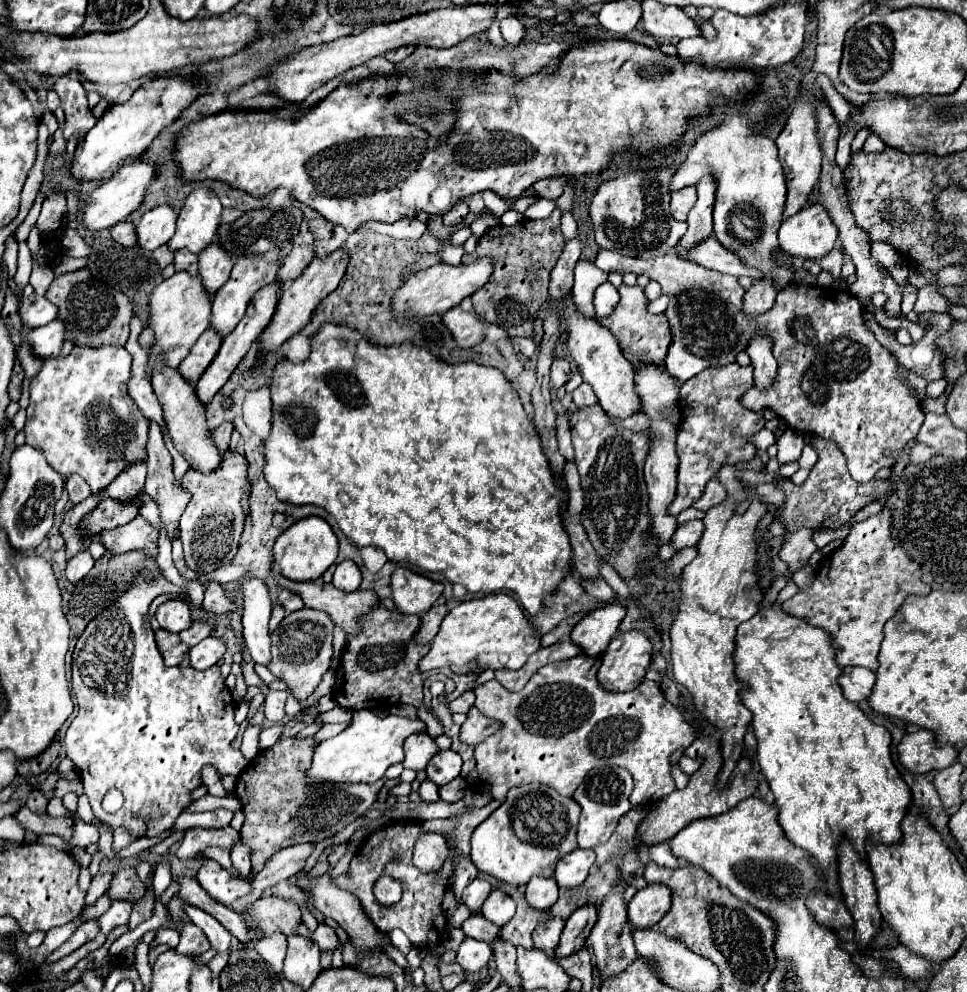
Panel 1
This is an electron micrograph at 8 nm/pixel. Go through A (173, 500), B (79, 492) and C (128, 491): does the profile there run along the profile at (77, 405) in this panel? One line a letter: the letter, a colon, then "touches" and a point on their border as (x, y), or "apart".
A: touches (146, 440)
B: touches (83, 479)
C: touches (123, 470)

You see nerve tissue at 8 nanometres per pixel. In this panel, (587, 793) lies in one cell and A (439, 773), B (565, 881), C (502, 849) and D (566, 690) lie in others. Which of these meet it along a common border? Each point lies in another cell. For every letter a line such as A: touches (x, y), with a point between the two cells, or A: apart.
A: apart
B: touches (585, 848)
C: touches (578, 819)
D: touches (613, 765)

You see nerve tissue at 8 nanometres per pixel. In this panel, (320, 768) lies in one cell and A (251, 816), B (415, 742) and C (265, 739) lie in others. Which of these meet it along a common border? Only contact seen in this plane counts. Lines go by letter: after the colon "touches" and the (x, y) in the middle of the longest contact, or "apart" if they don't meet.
A: touches (332, 783)
B: touches (404, 741)
C: apart

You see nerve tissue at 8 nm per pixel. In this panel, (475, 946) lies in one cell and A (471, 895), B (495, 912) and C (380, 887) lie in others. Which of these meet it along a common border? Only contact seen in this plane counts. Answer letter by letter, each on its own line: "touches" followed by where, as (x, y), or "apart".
A: apart
B: apart
C: apart

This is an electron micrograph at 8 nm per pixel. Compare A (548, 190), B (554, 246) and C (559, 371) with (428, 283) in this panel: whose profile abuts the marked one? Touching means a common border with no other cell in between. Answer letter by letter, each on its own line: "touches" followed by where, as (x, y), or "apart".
A: apart
B: touches (490, 273)
C: apart

